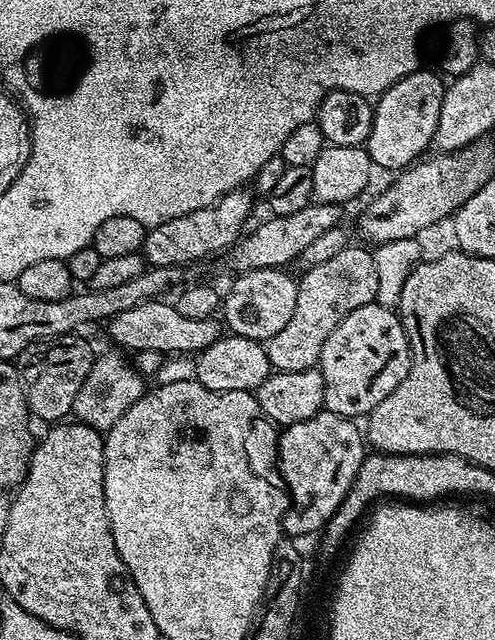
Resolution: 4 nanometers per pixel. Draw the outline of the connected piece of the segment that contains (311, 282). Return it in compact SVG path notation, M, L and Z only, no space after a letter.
M349 247L341 251L341 255L333 255L333 259L320 263L313 267L313 271L298 278L297 303L293 306L289 323L285 323L285 327L281 327L281 331L277 331L277 335L265 343L274 372L288 373L316 368L321 347L325 347L325 339L333 335L333 327L337 327L345 315L357 311L357 307L376 304L377 263L374 252L370 248L355 248Z

